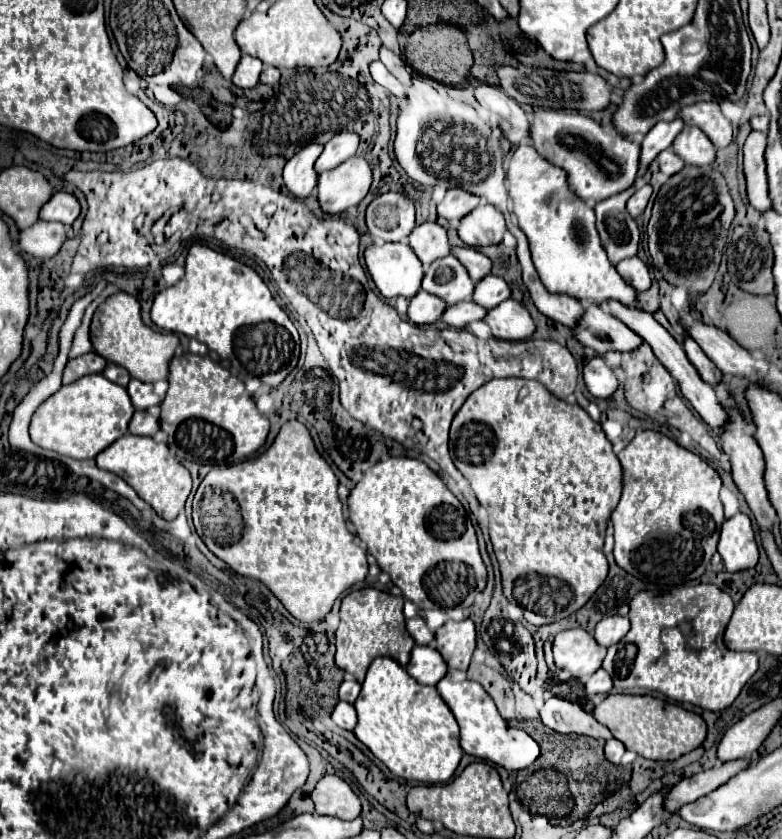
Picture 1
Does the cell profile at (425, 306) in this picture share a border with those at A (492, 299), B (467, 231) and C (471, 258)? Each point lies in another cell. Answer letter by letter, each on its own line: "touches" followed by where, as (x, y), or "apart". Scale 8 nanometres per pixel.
A: apart
B: apart
C: apart

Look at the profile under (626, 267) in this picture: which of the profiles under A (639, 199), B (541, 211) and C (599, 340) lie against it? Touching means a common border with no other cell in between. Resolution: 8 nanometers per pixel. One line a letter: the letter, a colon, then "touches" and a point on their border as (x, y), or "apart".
A: apart
B: touches (624, 280)
C: apart

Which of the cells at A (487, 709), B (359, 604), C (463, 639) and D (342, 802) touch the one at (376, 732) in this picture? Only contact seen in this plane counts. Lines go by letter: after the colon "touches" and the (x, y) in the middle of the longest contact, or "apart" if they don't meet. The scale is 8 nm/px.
A: touches (453, 715)
B: touches (382, 656)
C: apart
D: apart

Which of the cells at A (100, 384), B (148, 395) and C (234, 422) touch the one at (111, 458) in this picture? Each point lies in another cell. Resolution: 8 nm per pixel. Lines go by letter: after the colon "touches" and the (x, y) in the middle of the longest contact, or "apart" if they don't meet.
A: touches (110, 445)
B: apart
C: touches (171, 452)

